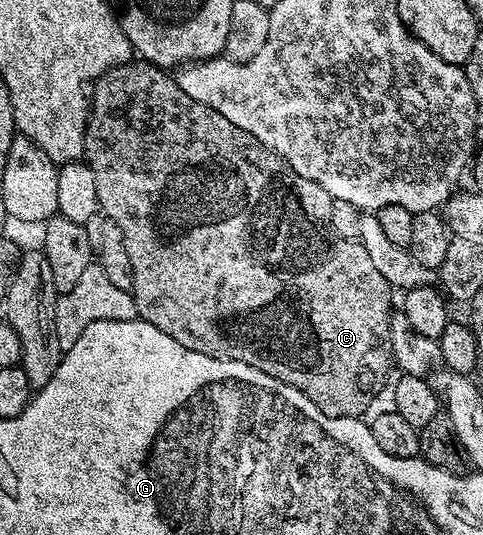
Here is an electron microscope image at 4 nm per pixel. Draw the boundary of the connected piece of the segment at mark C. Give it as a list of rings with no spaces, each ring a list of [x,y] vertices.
[[[139,58],[112,68],[91,89],[84,150],[86,163],[94,170],[100,212],[122,226],[126,254],[130,254],[132,267],[130,291],[136,300],[136,315],[139,319],[150,322],[150,326],[158,326],[162,334],[170,334],[170,338],[186,346],[186,350],[219,360],[246,362],[246,366],[254,366],[254,370],[262,370],[262,374],[270,374],[270,378],[278,378],[278,382],[294,386],[294,390],[306,394],[311,407],[330,418],[360,418],[365,415],[363,412],[375,402],[388,371],[394,368],[390,346],[394,292],[386,278],[378,274],[374,261],[370,259],[370,254],[366,254],[359,240],[338,238],[334,234],[330,226],[333,198],[329,192],[322,190],[316,180],[302,178],[302,174],[295,172],[276,152],[258,143],[254,137],[246,134],[246,130],[234,126],[230,118],[222,118],[218,110],[202,102],[194,102],[194,98],[190,98],[190,94],[178,86],[175,75]]]

